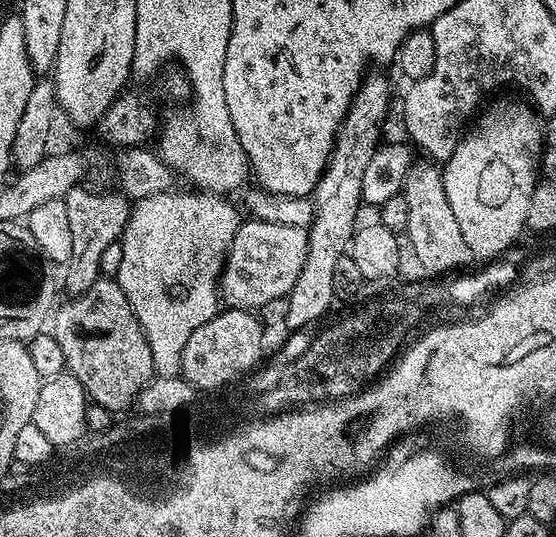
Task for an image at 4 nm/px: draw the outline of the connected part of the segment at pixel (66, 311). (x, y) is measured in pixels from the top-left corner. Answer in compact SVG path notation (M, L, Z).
M98 279L86 293L79 293L68 299L70 301L65 306L62 304L51 317L51 332L59 347L63 347L66 370L73 373L79 383L83 383L92 404L101 405L112 413L125 410L138 400L142 390L154 378L156 369L149 340L141 330L141 324L137 322L137 316L123 287L115 279Z

